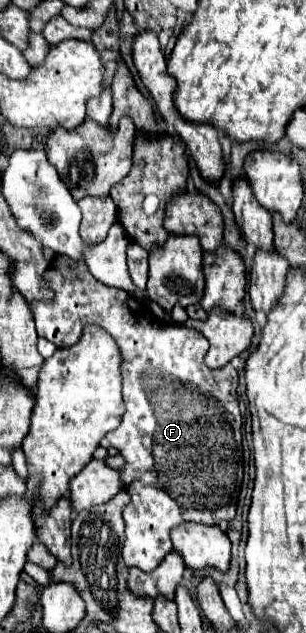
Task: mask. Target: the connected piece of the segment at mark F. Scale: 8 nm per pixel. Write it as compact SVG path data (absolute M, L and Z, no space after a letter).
M56 255L48 267L48 287L56 299L52 303L32 303L36 331L40 337L52 341L58 349L78 343L84 325L100 325L116 341L122 355L122 397L126 413L118 429L102 439L102 447L120 449L126 465L120 469L124 489L130 493L130 503L124 509L126 541L124 561L128 567L152 571L160 565L164 555L172 549L170 529L186 521L220 525L236 515L236 499L242 485L242 417L236 399L238 373L228 363L222 369L210 369L204 363L208 339L200 331L186 325L166 323L154 317L144 303L134 295L98 283L84 263Z

